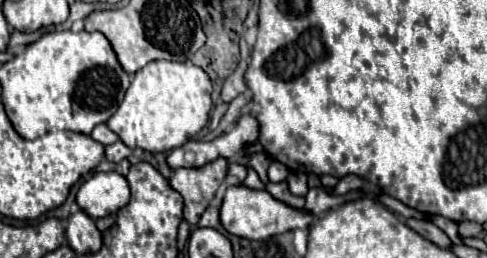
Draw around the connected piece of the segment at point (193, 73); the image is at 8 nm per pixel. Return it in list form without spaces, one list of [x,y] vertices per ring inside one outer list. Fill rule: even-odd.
[[[156,60],[132,76],[124,102],[106,124],[130,148],[168,152],[186,144],[206,126],[212,108],[210,92],[212,82],[208,74],[192,62]]]

